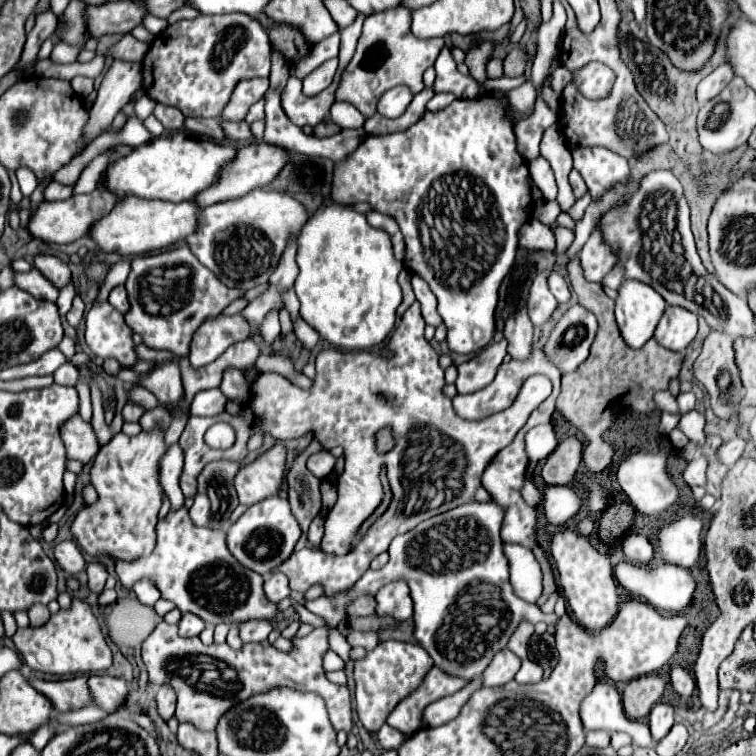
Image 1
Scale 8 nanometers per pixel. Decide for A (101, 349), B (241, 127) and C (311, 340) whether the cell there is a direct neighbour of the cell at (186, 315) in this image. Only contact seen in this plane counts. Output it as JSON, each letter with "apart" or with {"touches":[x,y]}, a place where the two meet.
{"A":{"touches":[127,324]},"B":"apart","C":"apart"}

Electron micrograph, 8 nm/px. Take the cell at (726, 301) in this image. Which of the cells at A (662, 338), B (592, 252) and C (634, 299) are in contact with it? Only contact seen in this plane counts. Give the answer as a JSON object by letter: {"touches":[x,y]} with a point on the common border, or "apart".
{"A":{"touches":[683,308]},"B":{"touches":[607,244]},"C":{"touches":[650,286]}}

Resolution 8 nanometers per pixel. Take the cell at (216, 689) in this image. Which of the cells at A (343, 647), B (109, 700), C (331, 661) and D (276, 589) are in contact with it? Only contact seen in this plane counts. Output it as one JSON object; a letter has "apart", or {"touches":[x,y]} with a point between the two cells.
{"A":{"touches":[327,639]},"B":"apart","C":{"touches":[322,661]},"D":"apart"}

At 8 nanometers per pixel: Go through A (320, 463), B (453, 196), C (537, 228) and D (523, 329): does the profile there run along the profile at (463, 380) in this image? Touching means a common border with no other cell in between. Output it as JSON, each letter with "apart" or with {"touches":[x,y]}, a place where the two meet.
{"A":"apart","B":{"touches":[484,347]},"C":"apart","D":{"touches":[506,344]}}

